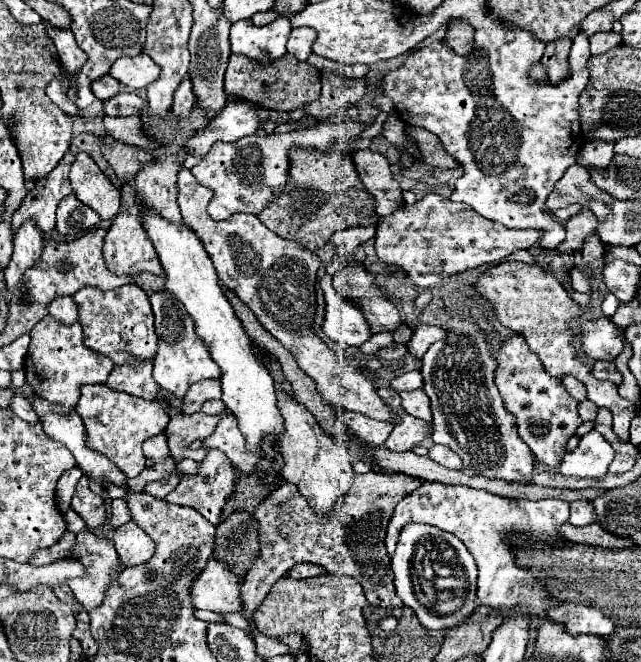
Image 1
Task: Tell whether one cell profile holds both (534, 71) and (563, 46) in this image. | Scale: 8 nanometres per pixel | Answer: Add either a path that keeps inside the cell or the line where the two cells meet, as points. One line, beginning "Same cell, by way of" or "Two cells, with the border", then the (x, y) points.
Two cells, with the border (541, 61), (543, 63), (543, 66), (545, 66), (545, 68), (548, 70), (550, 83)

